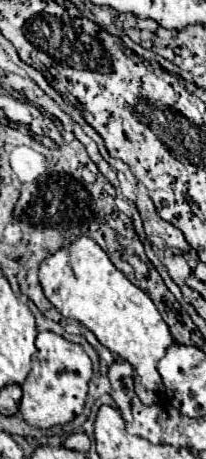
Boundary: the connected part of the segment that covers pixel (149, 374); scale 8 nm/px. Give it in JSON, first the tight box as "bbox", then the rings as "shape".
{"bbox":[41,236,173,406],"shape":[[[87,236],[57,250],[43,260],[41,286],[49,302],[65,316],[87,326],[113,354],[133,366],[135,392],[145,406],[165,402],[165,386],[157,372],[157,360],[173,344],[169,326],[163,322],[151,298],[119,272],[97,242]]]}

